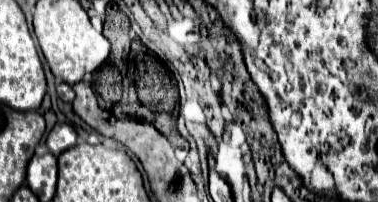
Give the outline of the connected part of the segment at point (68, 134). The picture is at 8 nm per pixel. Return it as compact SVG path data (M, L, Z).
M55 125L47 137L47 147L55 157L71 149L75 143L77 143L77 133L71 125Z

